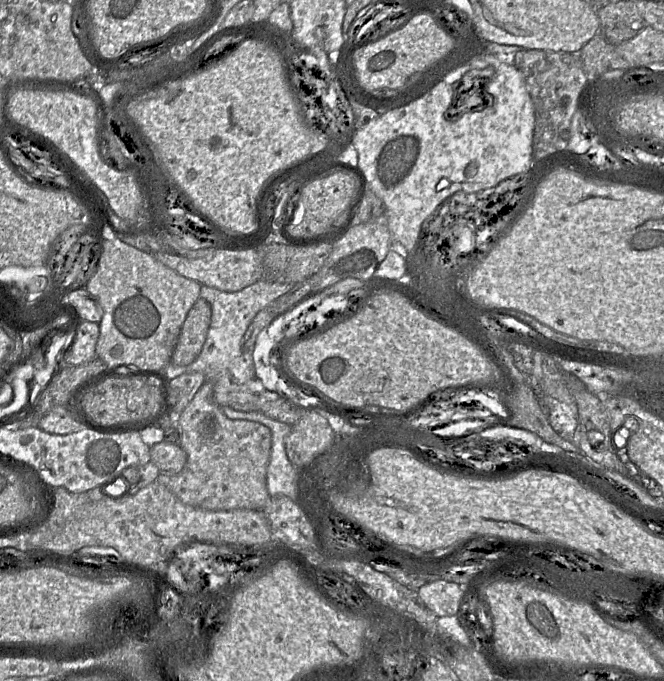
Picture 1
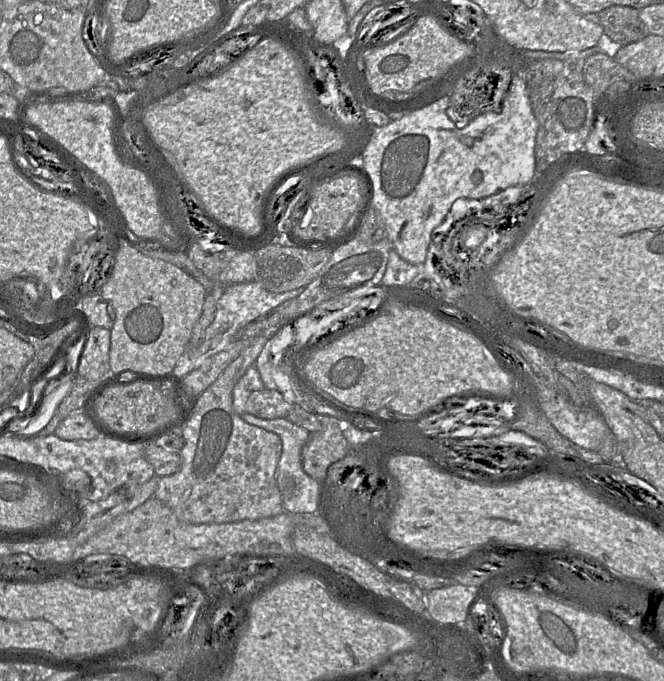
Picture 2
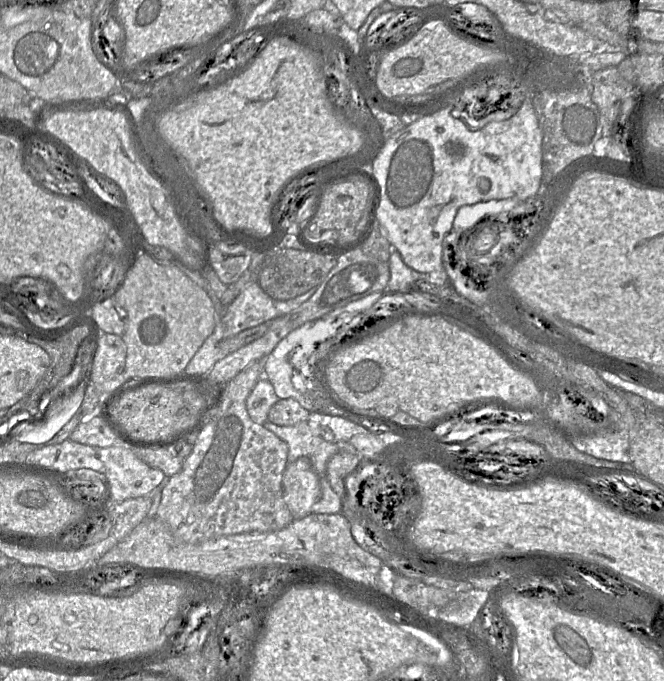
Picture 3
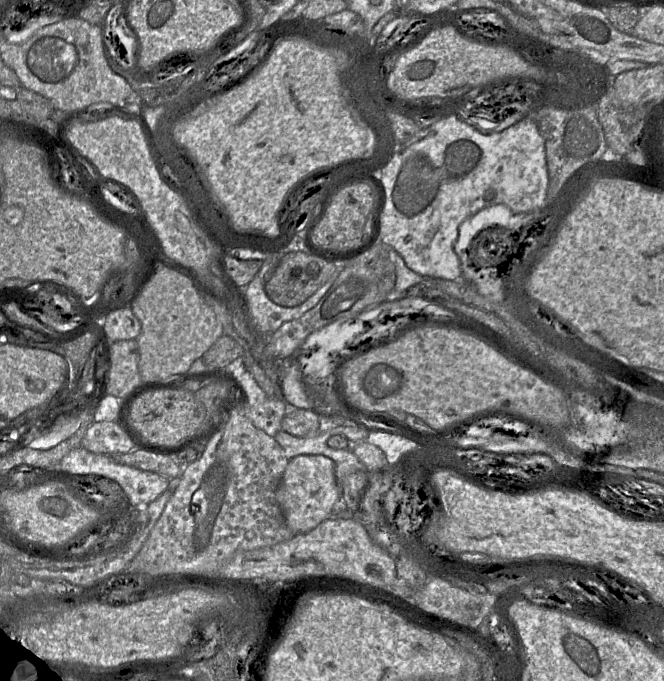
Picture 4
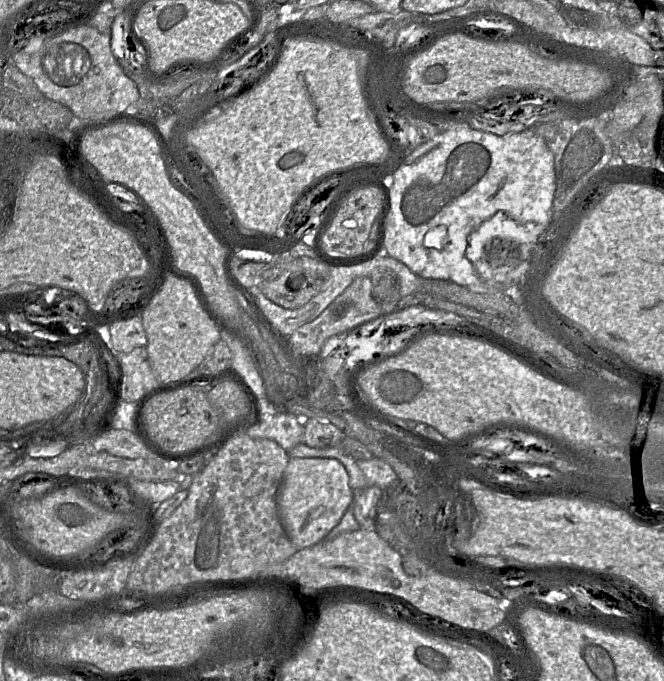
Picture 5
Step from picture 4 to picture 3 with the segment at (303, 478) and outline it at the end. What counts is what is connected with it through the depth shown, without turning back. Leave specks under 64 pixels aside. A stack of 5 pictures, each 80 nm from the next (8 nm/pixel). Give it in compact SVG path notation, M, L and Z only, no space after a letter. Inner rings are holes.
M308 457L287 464L282 487L284 501L293 519L312 513L312 506L320 498L320 479Z

